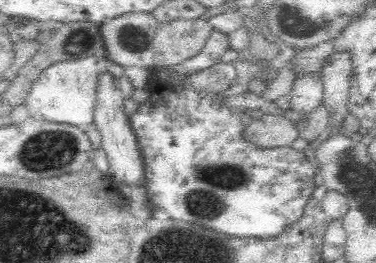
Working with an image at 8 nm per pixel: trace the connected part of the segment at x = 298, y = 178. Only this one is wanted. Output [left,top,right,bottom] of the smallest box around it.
[129,31,316,239]

